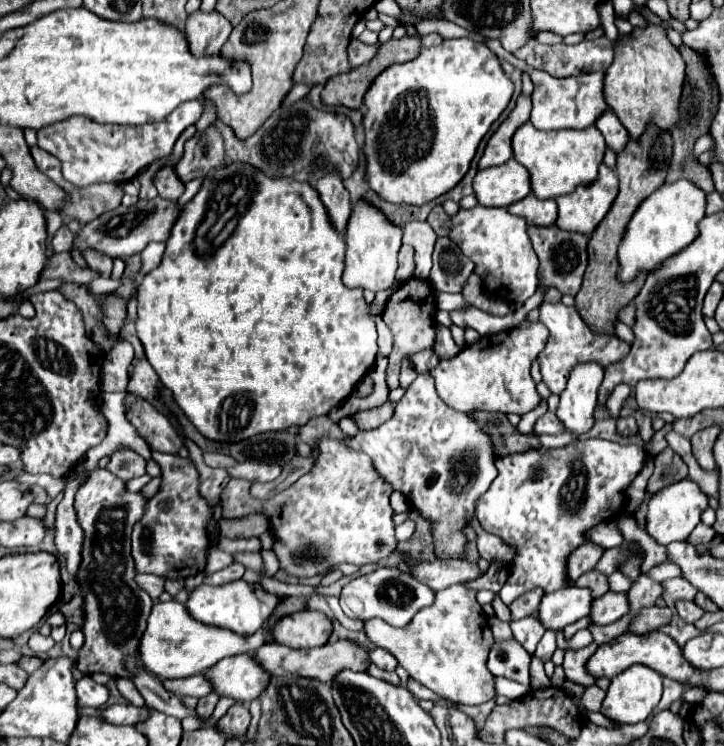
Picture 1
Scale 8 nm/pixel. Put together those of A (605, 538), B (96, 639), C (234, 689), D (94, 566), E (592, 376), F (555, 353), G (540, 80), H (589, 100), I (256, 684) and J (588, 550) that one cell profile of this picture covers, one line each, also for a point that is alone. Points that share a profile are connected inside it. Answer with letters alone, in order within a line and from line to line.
A
B D
C I
E
F
G H
J

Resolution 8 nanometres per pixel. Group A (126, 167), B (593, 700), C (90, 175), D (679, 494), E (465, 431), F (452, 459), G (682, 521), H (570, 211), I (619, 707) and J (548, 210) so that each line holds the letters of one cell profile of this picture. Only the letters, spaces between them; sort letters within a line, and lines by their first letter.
A C
B
D G
E F
H
I
J

